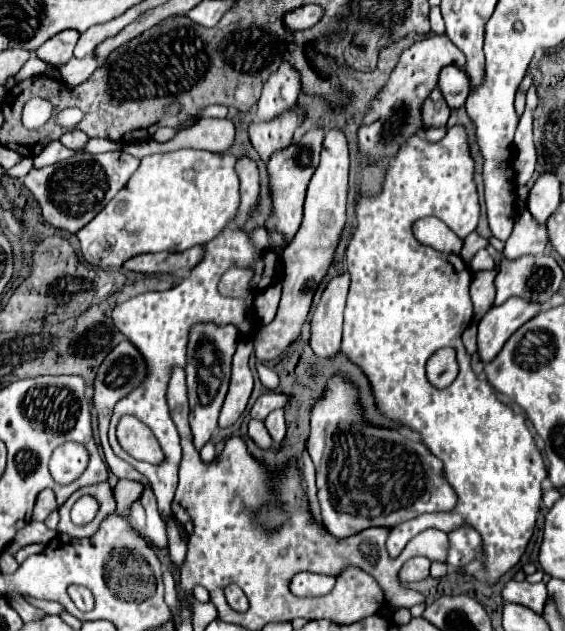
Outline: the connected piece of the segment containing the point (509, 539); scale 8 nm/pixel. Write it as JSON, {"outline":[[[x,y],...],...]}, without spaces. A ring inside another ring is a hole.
{"outline":[[[451,127],[439,143],[429,143],[419,135],[409,137],[401,149],[401,155],[395,157],[387,171],[381,195],[357,199],[357,231],[353,233],[347,247],[347,271],[351,275],[351,287],[345,307],[341,351],[367,373],[379,409],[389,419],[421,433],[423,443],[435,453],[435,457],[443,461],[445,477],[459,495],[459,503],[451,513],[427,513],[393,527],[387,539],[389,555],[397,557],[417,533],[429,527],[449,533],[461,523],[469,523],[483,537],[481,563],[487,567],[487,571],[477,571],[475,577],[495,583],[521,559],[533,535],[543,497],[541,483],[547,477],[547,469],[525,423],[525,415],[519,413],[519,417],[515,417],[511,409],[517,403],[495,387],[493,391],[489,383],[479,381],[469,367],[469,355],[461,343],[461,333],[471,323],[473,315],[473,305],[469,299],[471,271],[459,255],[447,255],[433,247],[425,247],[413,237],[413,221],[427,215],[441,219],[449,229],[455,231],[455,235],[469,235],[477,227],[479,201],[473,183],[473,159],[469,155],[463,127]],[[439,347],[453,347],[457,351],[459,363],[457,379],[445,389],[433,387],[425,377],[425,363]]]}

